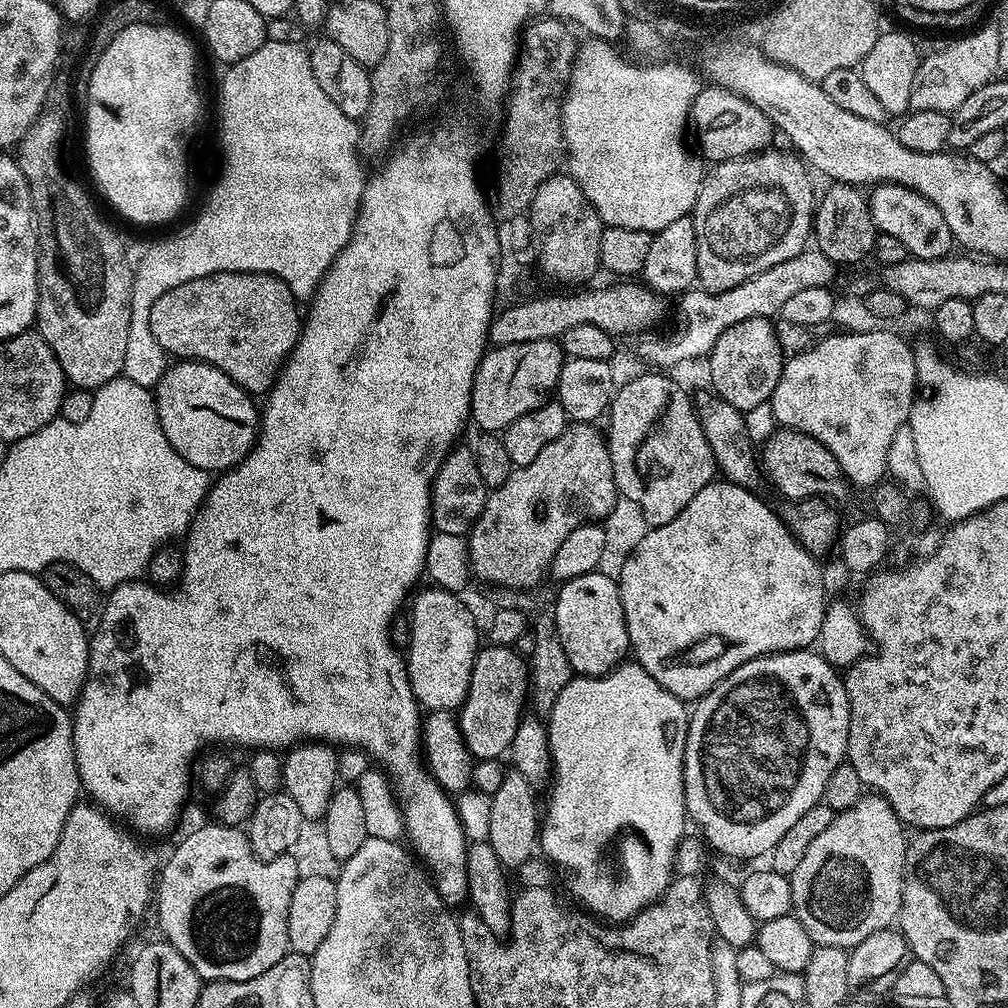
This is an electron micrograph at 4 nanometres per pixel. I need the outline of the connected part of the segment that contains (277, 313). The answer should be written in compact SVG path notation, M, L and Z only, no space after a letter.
M220 272L217 276L200 278L162 294L162 298L158 298L154 302L154 306L150 306L150 334L154 334L157 349L169 357L176 356L172 358L179 358L180 360L199 360L202 364L209 364L218 370L222 370L222 374L226 374L226 378L233 380L243 392L267 394L271 392L277 376L280 375L280 369L284 366L284 361L292 353L292 348L296 345L296 340L300 336L302 312L296 309L296 304L298 304L297 297L293 296L290 289L276 276L267 276L265 272Z

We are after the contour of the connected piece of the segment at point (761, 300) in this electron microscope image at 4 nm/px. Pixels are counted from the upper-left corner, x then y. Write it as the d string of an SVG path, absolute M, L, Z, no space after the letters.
M818 250L812 252L796 252L785 255L782 262L778 262L774 266L770 266L766 270L762 270L758 274L754 274L746 282L742 282L738 286L734 286L730 290L722 290L721 292L710 292L707 290L689 290L679 297L680 309L676 312L676 329L673 332L660 332L661 330L649 330L639 337L640 340L636 344L636 352L644 360L649 360L649 365L655 366L660 370L672 370L675 364L684 364L687 360L696 360L707 357L711 352L714 342L718 342L718 338L722 338L722 334L726 334L726 330L730 330L730 326L734 326L738 322L746 322L746 318L776 318L780 316L782 306L786 306L786 302L793 294L798 294L802 290L810 290L810 286L818 286L819 288L827 288L833 282L838 265L830 262L830 258L826 258L826 254L822 254Z

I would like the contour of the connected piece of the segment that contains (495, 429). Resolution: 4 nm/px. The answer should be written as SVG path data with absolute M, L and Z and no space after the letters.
M555 340L520 342L518 346L493 347L491 350L485 351L476 368L472 383L471 423L473 425L476 423L480 427L481 433L500 434L515 420L522 418L522 414L530 414L530 410L538 410L544 404L549 403L550 397L556 391L558 374L562 370L565 359L564 351Z

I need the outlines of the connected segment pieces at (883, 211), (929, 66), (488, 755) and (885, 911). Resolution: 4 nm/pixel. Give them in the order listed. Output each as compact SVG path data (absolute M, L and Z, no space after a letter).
M877 184L871 192L868 208L876 223L877 233L885 232L898 238L898 242L906 246L909 257L917 260L937 260L953 251L952 231L950 226L946 226L946 218L942 218L942 210L938 210L934 202L930 202L913 188L904 188L901 184Z
M986 26L961 35L952 44L921 59L910 92L910 110L938 110L953 113L976 89L991 83L997 73L999 27Z
M497 644L481 647L476 653L474 670L470 674L470 690L458 712L460 733L469 752L476 760L500 760L511 749L514 734L520 725L520 717L525 715L524 699L530 696L530 664L515 647L503 648Z
M865 794L861 796L857 804L850 806L850 810L835 813L830 826L826 826L826 830L822 830L822 834L818 834L818 838L814 838L814 842L810 842L802 862L798 862L798 870L792 872L790 879L792 881L792 912L798 918L798 922L802 922L802 926L806 926L813 945L825 944L826 946L850 950L854 946L858 946L858 942L862 942L862 938L870 938L870 934L883 928L891 928L897 923L902 906L902 890L904 889L904 859L908 849L908 840L906 835L904 836L904 832L906 833L905 825L901 824L896 817L896 812L886 803L883 796Z

